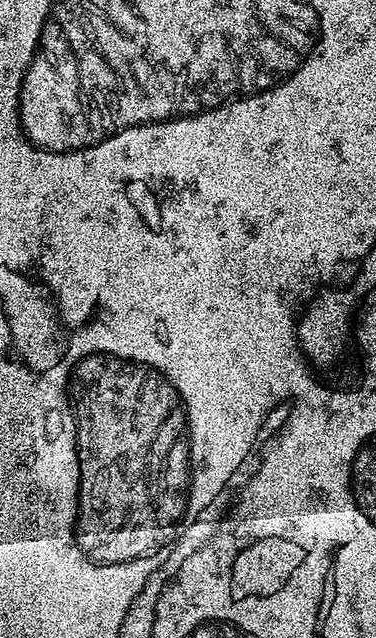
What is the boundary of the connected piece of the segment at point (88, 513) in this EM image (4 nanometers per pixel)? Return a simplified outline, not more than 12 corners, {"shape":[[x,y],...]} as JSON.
{"shape":[[80,352],[64,376],[72,548],[172,552],[196,456],[176,380]]}

